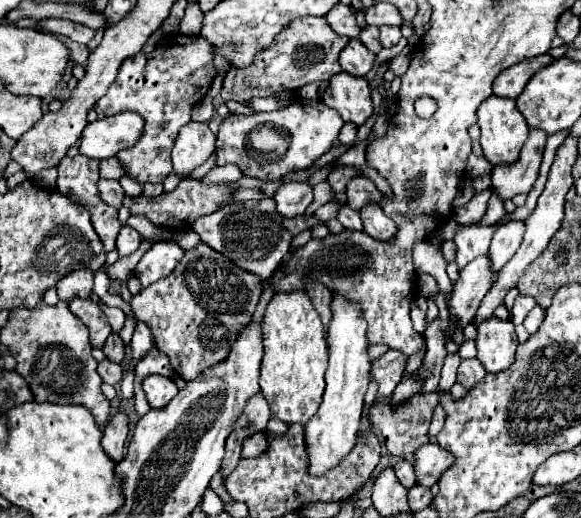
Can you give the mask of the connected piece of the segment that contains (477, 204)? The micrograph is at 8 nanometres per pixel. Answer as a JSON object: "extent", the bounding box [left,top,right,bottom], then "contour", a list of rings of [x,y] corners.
{"extent":[453,189,491,225],"contour":[[[485,189],[483,193],[477,193],[465,207],[453,211],[453,219],[457,223],[461,223],[461,225],[473,225],[473,223],[477,223],[483,217],[485,209],[487,209],[489,197],[491,197],[491,189]]]}

